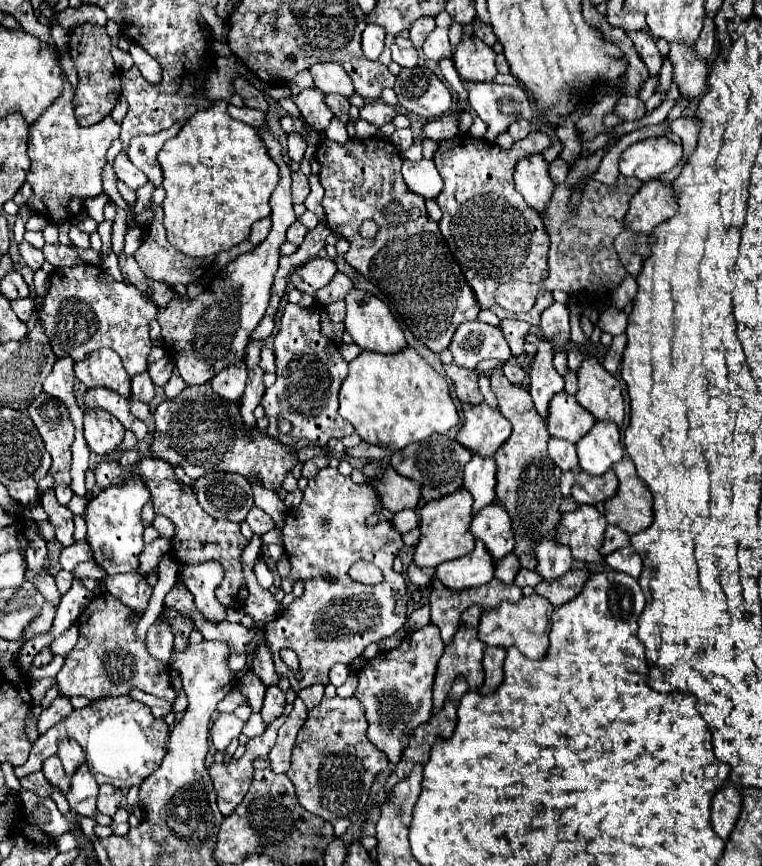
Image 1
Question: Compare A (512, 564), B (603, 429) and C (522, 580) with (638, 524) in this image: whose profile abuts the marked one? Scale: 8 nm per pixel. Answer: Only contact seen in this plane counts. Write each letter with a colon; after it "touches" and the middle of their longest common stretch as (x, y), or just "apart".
A: apart
B: touches (616, 463)
C: apart

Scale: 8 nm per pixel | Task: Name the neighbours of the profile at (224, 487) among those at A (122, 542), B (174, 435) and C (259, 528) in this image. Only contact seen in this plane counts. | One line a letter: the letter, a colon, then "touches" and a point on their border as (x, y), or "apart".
A: apart
B: touches (225, 472)
C: touches (248, 512)

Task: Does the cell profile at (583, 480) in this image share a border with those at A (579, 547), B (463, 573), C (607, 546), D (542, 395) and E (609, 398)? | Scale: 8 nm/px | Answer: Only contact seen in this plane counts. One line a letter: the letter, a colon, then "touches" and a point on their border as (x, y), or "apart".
A: touches (587, 503)
B: apart
C: apart
D: apart
E: apart

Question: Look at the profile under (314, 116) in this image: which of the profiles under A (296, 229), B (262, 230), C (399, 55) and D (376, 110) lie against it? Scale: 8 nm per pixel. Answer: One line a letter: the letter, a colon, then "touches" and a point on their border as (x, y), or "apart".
A: apart
B: apart
C: apart
D: apart

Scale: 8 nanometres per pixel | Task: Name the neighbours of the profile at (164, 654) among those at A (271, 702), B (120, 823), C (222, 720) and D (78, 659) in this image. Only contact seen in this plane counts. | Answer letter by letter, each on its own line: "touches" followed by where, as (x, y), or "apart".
A: apart
B: apart
C: apart
D: touches (154, 655)

